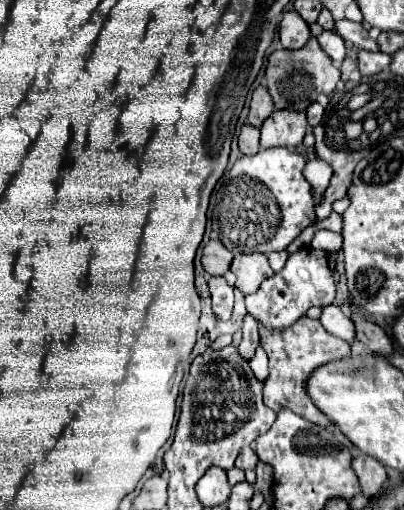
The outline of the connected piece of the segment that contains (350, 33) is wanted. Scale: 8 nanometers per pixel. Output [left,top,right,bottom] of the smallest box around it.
[335,19,379,51]

